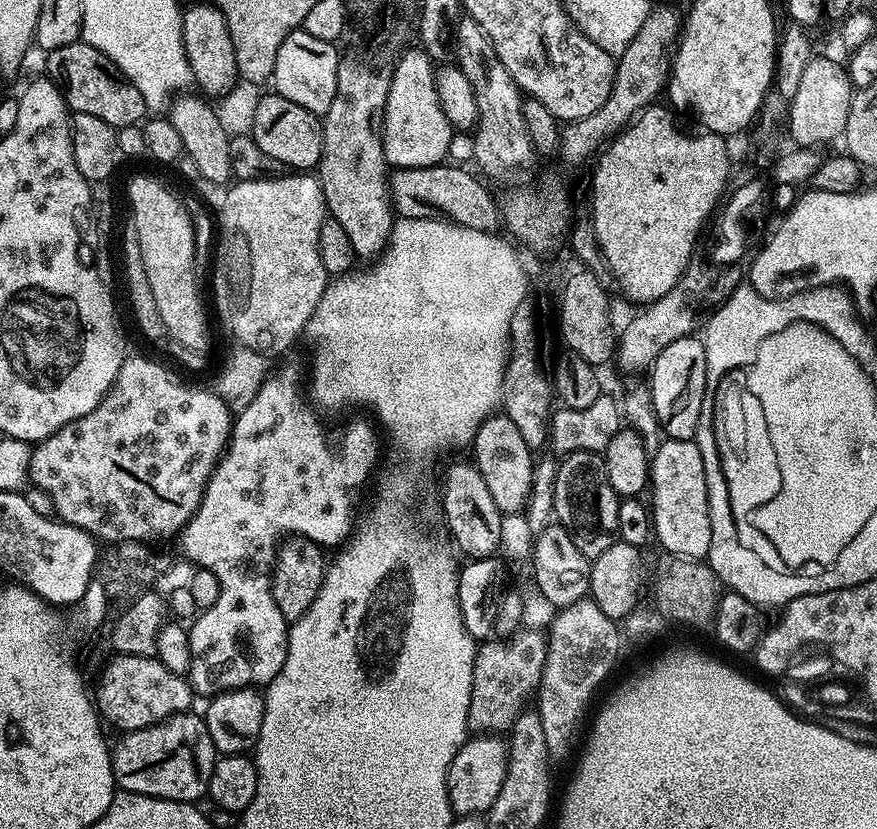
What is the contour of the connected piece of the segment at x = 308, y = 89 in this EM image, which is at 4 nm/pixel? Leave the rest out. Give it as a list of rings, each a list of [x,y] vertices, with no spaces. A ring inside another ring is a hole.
[[[302,30],[291,32],[286,42],[278,46],[278,62],[274,62],[274,74],[270,81],[271,87],[276,87],[273,88],[275,95],[290,98],[290,102],[298,102],[298,106],[306,106],[306,110],[310,110],[315,116],[323,117],[324,112],[330,110],[330,102],[334,102],[338,86],[338,62],[341,53],[336,50],[336,44],[322,42],[322,38],[314,38],[314,34],[306,34]]]

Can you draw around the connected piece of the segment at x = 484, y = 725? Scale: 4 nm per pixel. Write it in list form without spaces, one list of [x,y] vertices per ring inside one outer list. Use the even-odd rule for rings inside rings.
[[[521,627],[511,636],[503,638],[489,638],[477,647],[474,658],[474,674],[472,675],[472,689],[470,690],[470,714],[468,726],[476,734],[498,734],[511,729],[520,713],[525,711],[524,700],[531,701],[534,693],[540,687],[542,670],[546,666],[546,654],[548,653],[548,637],[543,631],[536,628]]]

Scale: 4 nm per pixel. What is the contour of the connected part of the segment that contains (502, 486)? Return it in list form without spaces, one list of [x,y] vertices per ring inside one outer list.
[[[491,414],[482,421],[476,431],[474,449],[476,469],[482,474],[490,495],[494,497],[494,506],[502,514],[516,512],[525,507],[528,494],[532,489],[532,470],[534,467],[533,449],[522,442],[522,434],[518,434],[518,426],[510,422],[510,418],[503,414]]]

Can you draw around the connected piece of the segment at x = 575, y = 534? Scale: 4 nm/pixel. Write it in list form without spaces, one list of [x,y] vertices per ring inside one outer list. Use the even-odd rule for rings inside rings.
[[[570,452],[559,461],[554,482],[554,516],[584,556],[594,558],[617,543],[620,502],[621,497],[610,486],[601,453]]]

